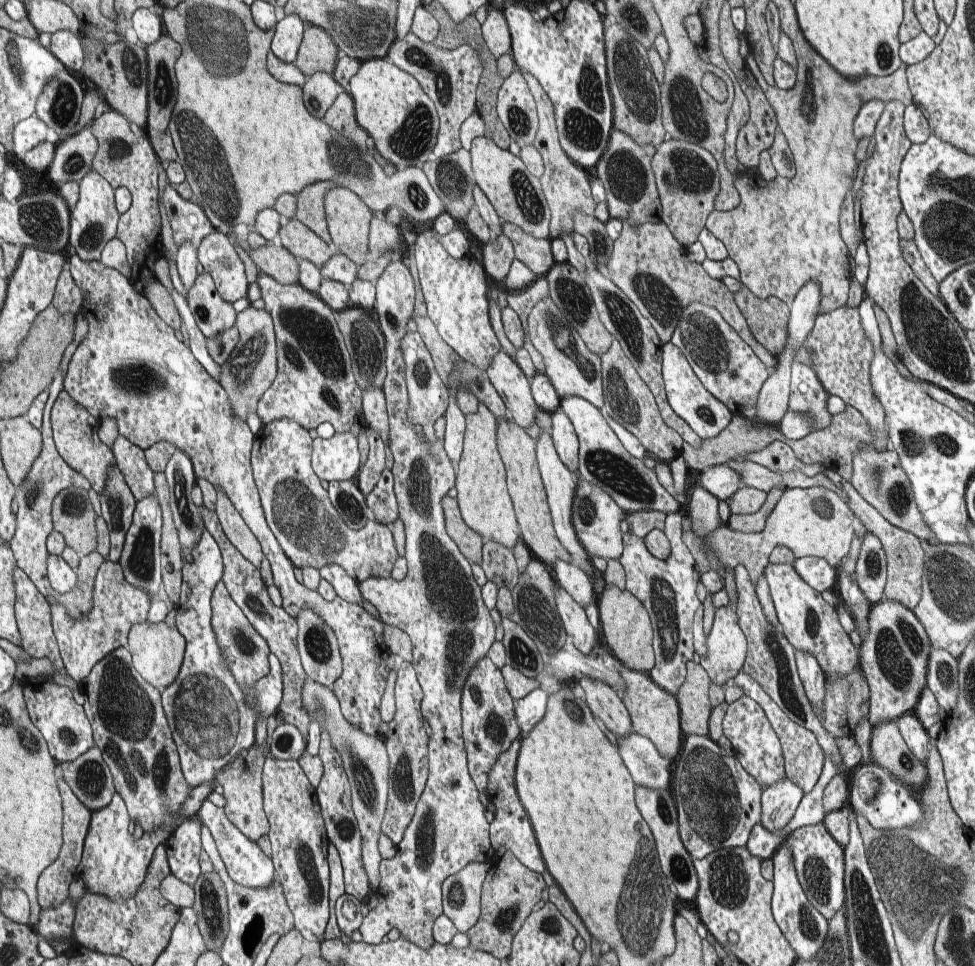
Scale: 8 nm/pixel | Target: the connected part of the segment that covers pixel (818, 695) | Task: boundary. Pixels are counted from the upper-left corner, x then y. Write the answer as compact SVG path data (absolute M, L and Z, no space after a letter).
M795 651L797 670L805 688L806 696L810 701L814 714L822 722L822 712L824 712L824 697L826 696L825 676L820 668L820 664L812 654Z

